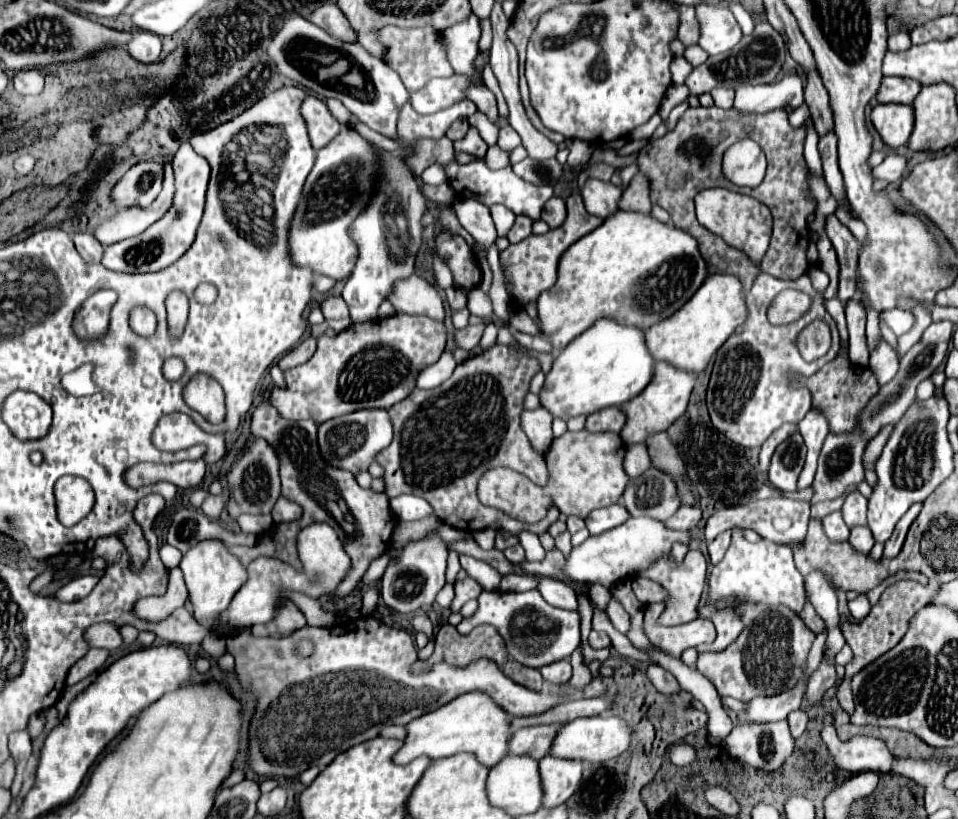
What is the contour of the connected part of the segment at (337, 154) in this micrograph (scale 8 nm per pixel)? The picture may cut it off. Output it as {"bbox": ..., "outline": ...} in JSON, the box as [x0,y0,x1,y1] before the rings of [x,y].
{"bbox":[290,127,380,281],"outline":[[[344,127],[334,141],[330,141],[324,149],[318,151],[316,163],[304,185],[304,197],[298,205],[298,211],[290,227],[290,255],[296,265],[310,267],[318,275],[328,275],[336,281],[346,279],[352,273],[354,263],[358,259],[358,249],[356,249],[354,239],[350,239],[348,229],[350,229],[350,223],[354,223],[356,215],[360,215],[370,205],[370,199],[376,193],[376,185],[380,181],[380,157],[378,155],[380,153],[356,129],[350,129],[350,127]]]}

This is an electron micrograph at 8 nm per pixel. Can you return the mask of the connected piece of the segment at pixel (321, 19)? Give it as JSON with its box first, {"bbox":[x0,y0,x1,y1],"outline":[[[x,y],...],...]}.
{"bbox":[308,3,356,41],"outline":[[[324,3],[322,7],[316,7],[308,17],[314,25],[322,27],[324,31],[330,31],[330,35],[342,39],[342,41],[356,41],[356,35],[344,17],[344,13],[334,3]]]}

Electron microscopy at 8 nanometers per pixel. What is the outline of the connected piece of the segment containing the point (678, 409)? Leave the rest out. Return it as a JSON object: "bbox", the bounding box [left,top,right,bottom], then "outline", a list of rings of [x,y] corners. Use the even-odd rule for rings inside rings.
{"bbox":[620,361,696,443],"outline":[[[666,361],[656,363],[654,377],[648,383],[648,387],[638,397],[634,397],[634,399],[630,399],[628,403],[622,405],[628,421],[626,421],[626,427],[622,429],[620,437],[626,443],[642,443],[648,435],[658,433],[658,431],[666,431],[680,415],[684,415],[694,385],[696,385],[696,375],[694,373],[676,369],[674,365],[670,365]]]}

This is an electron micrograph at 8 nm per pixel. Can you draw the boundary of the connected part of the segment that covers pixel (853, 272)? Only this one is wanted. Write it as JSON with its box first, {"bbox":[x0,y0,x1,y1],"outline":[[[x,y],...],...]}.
{"bbox":[826,215,860,303],"outline":[[[830,215],[826,219],[826,235],[832,241],[838,261],[840,261],[840,287],[838,287],[838,299],[842,303],[850,301],[858,293],[858,251],[860,241],[834,217]]]}

